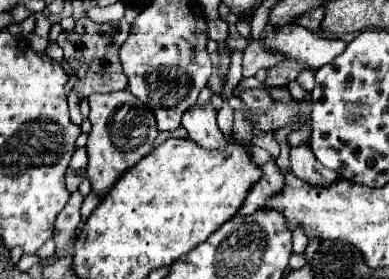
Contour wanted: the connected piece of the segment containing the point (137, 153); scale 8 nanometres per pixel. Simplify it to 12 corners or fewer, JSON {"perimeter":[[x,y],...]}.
{"perimeter":[[127,89],[89,95],[87,177],[105,195],[159,131]]}

